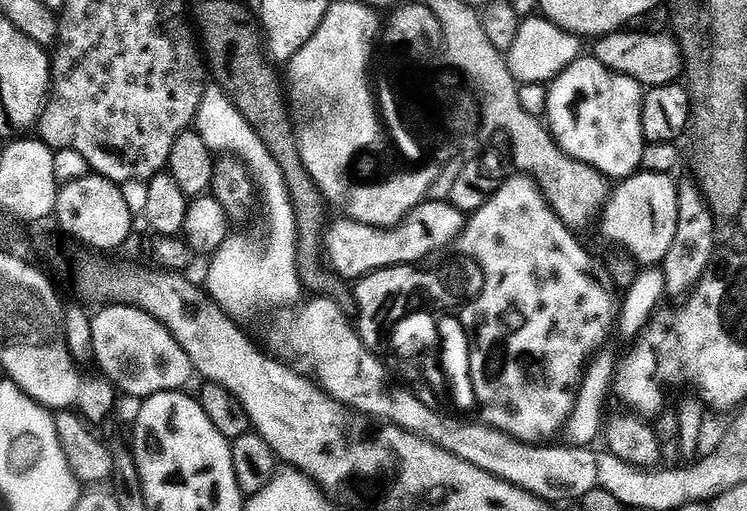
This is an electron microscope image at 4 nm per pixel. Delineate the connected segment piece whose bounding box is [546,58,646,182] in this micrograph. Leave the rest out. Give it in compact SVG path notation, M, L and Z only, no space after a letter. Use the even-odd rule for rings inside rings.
M590 58L575 60L566 71L560 73L555 80L551 81L546 127L551 132L552 139L559 144L567 156L572 156L575 160L590 165L601 176L619 182L627 177L635 176L637 172L641 171L646 147L644 126L642 120L638 120L638 110L632 110L632 114L634 114L632 120L630 120L630 110L620 110L620 106L612 106L612 108L618 108L618 110L600 110L598 106L594 110L590 110L590 100L588 100L588 96L590 96L590 76L586 76L586 68L590 68Z

